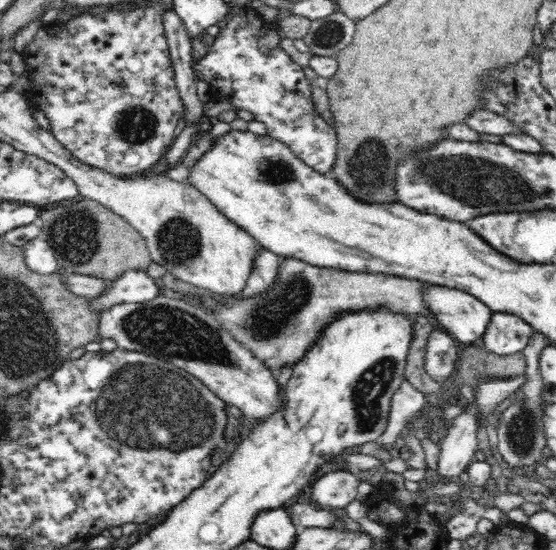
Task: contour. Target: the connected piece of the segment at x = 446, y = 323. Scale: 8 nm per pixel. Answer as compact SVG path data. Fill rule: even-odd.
M423 282L423 285L422 302L426 304L430 314L438 321L439 328L461 343L478 344L484 331L486 331L486 327L488 327L488 323L490 323L493 312L484 306L484 303L464 291L452 290L448 287L427 284L426 282Z

